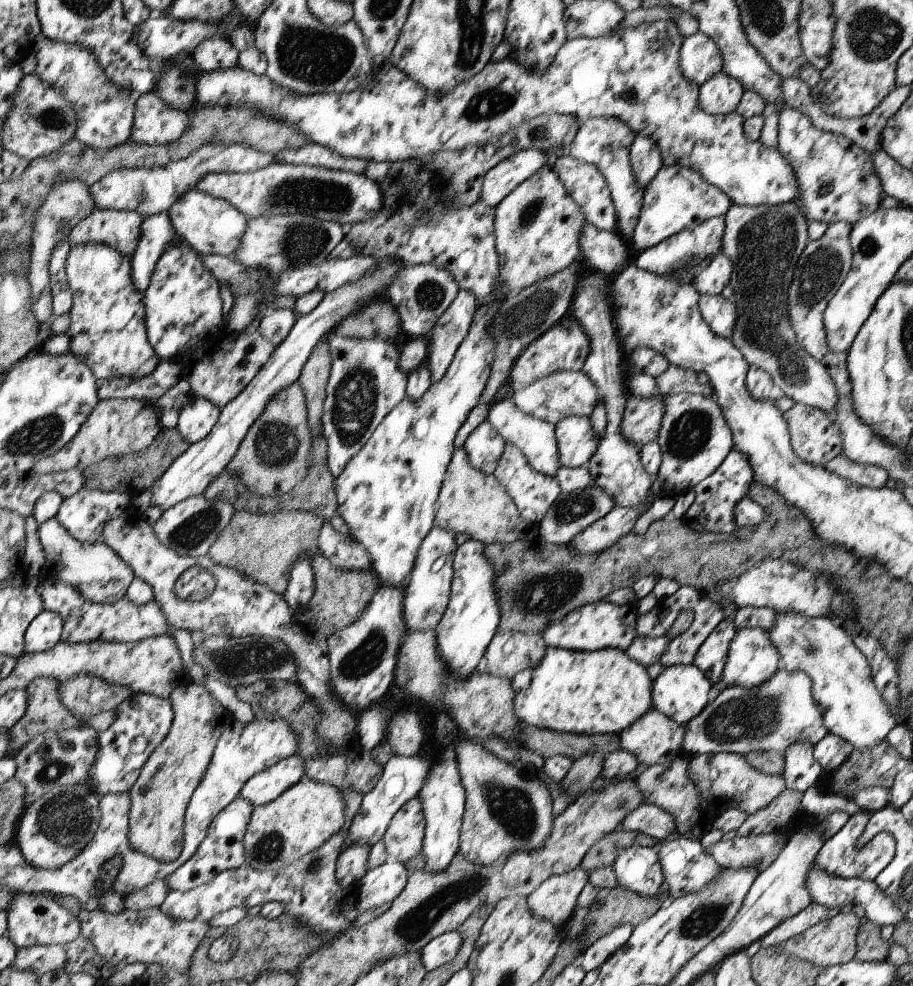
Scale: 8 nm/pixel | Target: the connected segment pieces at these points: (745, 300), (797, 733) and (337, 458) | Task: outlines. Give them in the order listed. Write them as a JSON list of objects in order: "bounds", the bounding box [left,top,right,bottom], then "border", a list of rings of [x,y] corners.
[{"bounds":[722,201,839,417],"border":[[[790,201],[779,205],[761,204],[758,206],[731,204],[725,214],[725,231],[722,239],[723,253],[732,261],[733,271],[729,284],[733,290],[732,300],[737,310],[737,324],[730,340],[738,348],[740,357],[749,366],[765,370],[771,374],[776,392],[782,393],[795,403],[823,410],[833,417],[839,399],[837,386],[826,365],[818,362],[796,340],[794,329],[789,323],[788,293],[794,276],[796,263],[808,243],[810,222],[799,206]]]},{"bounds":[683,664,829,757],"border":[[[778,664],[774,674],[762,682],[761,686],[724,687],[706,705],[704,711],[685,725],[685,729],[683,747],[687,757],[706,753],[718,754],[719,752],[740,753],[745,756],[754,751],[776,751],[784,754],[785,750],[794,743],[815,745],[829,733],[823,721],[823,712],[813,697],[812,679],[804,671],[789,671],[782,664]]]},{"bounds":[326,332,408,481],"border":[[[332,332],[330,354],[334,354],[334,378],[326,401],[327,468],[334,481],[350,461],[365,448],[374,432],[408,394],[408,375],[398,368],[398,350],[390,341],[353,339]]]}]

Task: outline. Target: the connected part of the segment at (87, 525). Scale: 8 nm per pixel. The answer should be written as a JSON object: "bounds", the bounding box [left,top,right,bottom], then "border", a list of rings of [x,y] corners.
{"bounds":[55,487,130,543],"border":[[[82,487],[70,498],[64,499],[55,517],[74,538],[82,542],[95,543],[101,540],[108,522],[126,513],[128,504],[130,496],[121,491],[101,491]]]}

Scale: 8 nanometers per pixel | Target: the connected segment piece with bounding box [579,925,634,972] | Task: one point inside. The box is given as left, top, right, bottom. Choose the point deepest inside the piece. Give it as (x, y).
(599, 951)

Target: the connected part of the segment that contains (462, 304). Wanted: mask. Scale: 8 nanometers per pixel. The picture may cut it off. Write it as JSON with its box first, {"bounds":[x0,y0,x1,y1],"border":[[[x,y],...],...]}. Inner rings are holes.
{"bounds":[427,290,478,383],"border":[[[460,290],[444,316],[433,326],[427,337],[427,366],[434,383],[439,383],[446,374],[454,355],[472,326],[478,302],[475,294]]]}

